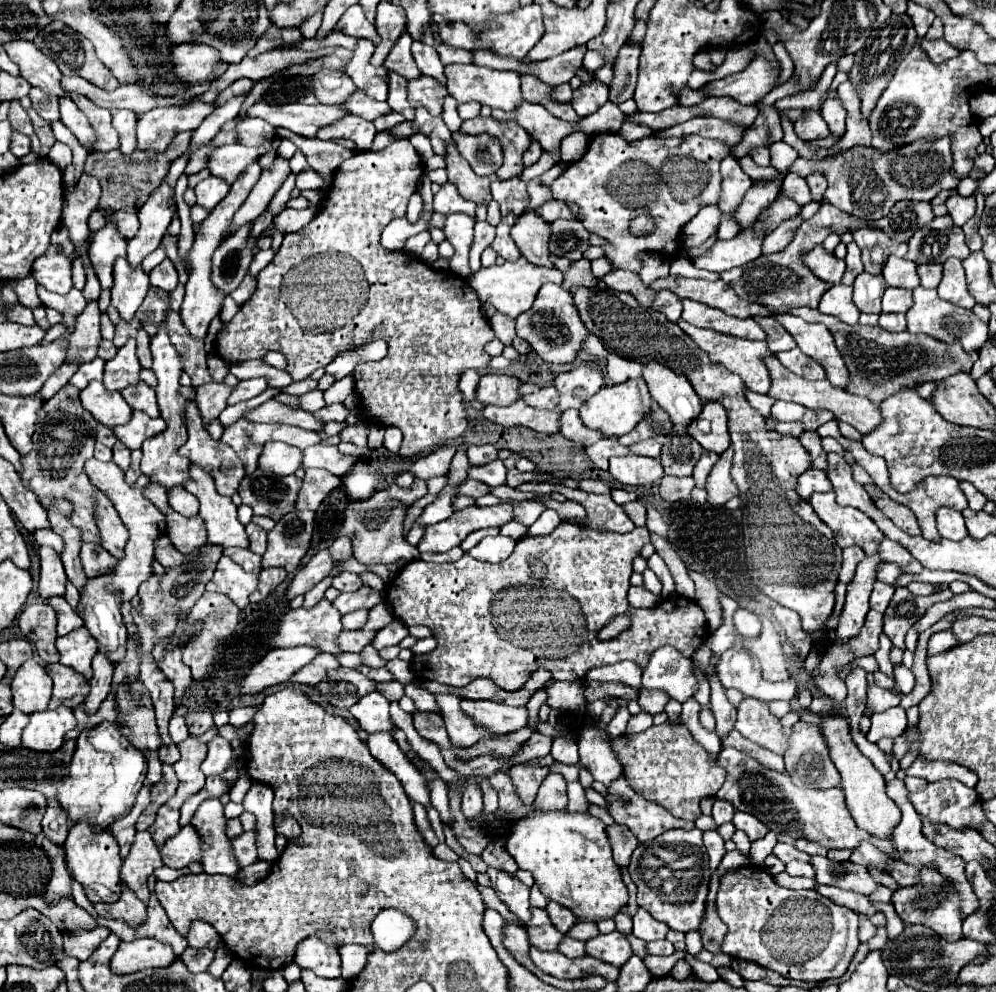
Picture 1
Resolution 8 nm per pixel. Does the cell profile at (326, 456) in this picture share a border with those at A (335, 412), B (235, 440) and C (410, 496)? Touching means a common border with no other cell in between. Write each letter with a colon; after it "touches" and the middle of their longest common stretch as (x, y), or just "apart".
A: apart
B: touches (311, 445)
C: apart

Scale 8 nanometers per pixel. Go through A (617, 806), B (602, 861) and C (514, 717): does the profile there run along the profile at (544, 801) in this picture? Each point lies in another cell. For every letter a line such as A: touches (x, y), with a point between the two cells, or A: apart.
A: apart
B: touches (550, 810)
C: apart

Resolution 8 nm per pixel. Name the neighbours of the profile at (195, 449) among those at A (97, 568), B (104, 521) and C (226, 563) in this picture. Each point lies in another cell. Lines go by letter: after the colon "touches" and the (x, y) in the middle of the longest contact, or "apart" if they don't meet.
A: apart
B: apart
C: apart

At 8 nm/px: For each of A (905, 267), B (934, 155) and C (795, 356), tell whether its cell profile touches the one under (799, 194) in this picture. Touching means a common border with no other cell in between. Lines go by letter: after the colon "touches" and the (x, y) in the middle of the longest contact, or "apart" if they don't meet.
A: apart
B: touches (796, 173)
C: apart

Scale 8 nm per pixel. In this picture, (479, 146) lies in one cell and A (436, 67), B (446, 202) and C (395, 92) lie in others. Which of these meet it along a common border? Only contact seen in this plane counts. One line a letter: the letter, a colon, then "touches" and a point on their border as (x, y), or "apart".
A: apart
B: apart
C: apart

